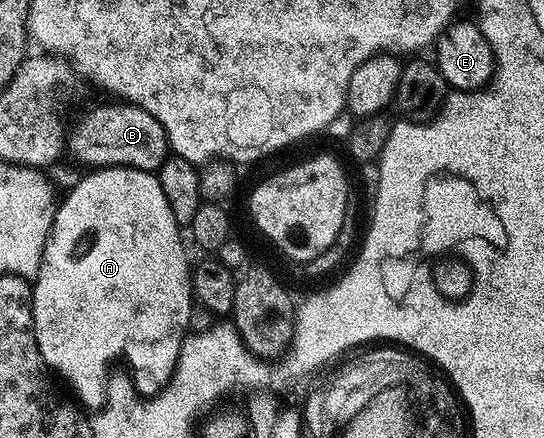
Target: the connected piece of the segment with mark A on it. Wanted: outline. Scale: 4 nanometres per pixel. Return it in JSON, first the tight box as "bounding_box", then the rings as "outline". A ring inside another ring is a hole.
{"bounding_box":[32,167,194,409],"outline":[[[104,167],[95,168],[88,175],[80,180],[72,191],[57,204],[55,217],[52,219],[52,227],[49,231],[47,241],[44,243],[43,257],[39,271],[34,276],[32,289],[32,332],[38,341],[38,349],[44,358],[44,364],[48,370],[55,373],[61,380],[72,386],[71,394],[85,408],[99,409],[104,406],[104,396],[106,394],[106,380],[110,374],[108,362],[116,359],[119,355],[124,355],[124,359],[129,363],[130,374],[135,382],[137,391],[147,397],[155,395],[161,387],[166,386],[170,377],[176,372],[176,362],[180,356],[180,350],[184,344],[186,336],[189,334],[190,326],[188,322],[192,319],[192,307],[194,308],[194,296],[192,293],[191,262],[188,263],[188,255],[182,243],[181,224],[177,223],[174,213],[171,212],[170,205],[166,202],[166,195],[162,190],[159,176],[151,171],[138,170],[133,167]],[[80,233],[98,233],[98,249],[90,253],[82,263],[68,263],[68,253],[72,249],[72,241]]]}

